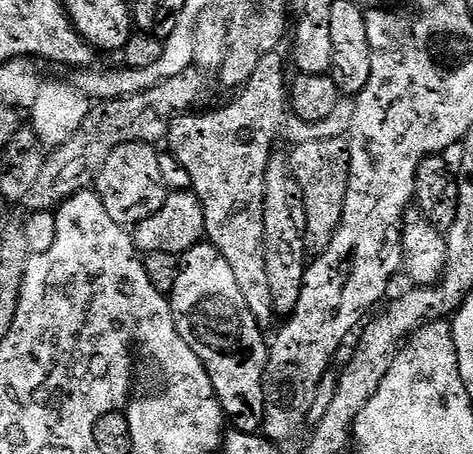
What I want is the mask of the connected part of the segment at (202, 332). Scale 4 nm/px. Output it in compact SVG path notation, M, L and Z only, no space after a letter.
M202 241L184 252L170 302L178 333L204 363L227 422L237 431L257 434L264 425L264 370L269 344L266 339L264 343L265 332L254 321L254 313L242 301L238 280L226 257L211 243Z

